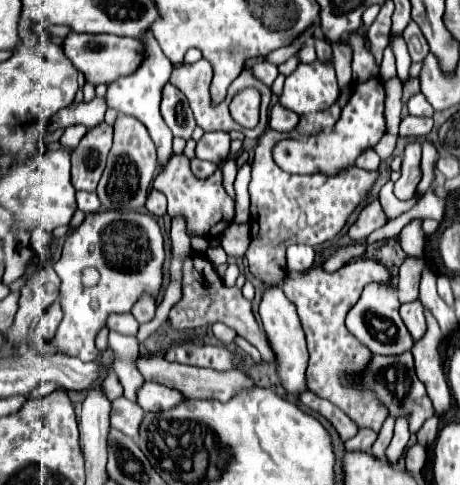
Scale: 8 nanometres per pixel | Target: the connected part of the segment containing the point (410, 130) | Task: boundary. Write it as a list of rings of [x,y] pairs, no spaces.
[[[407,116],[401,120],[399,134],[405,138],[423,138],[431,132],[433,118],[419,118],[419,116]]]

